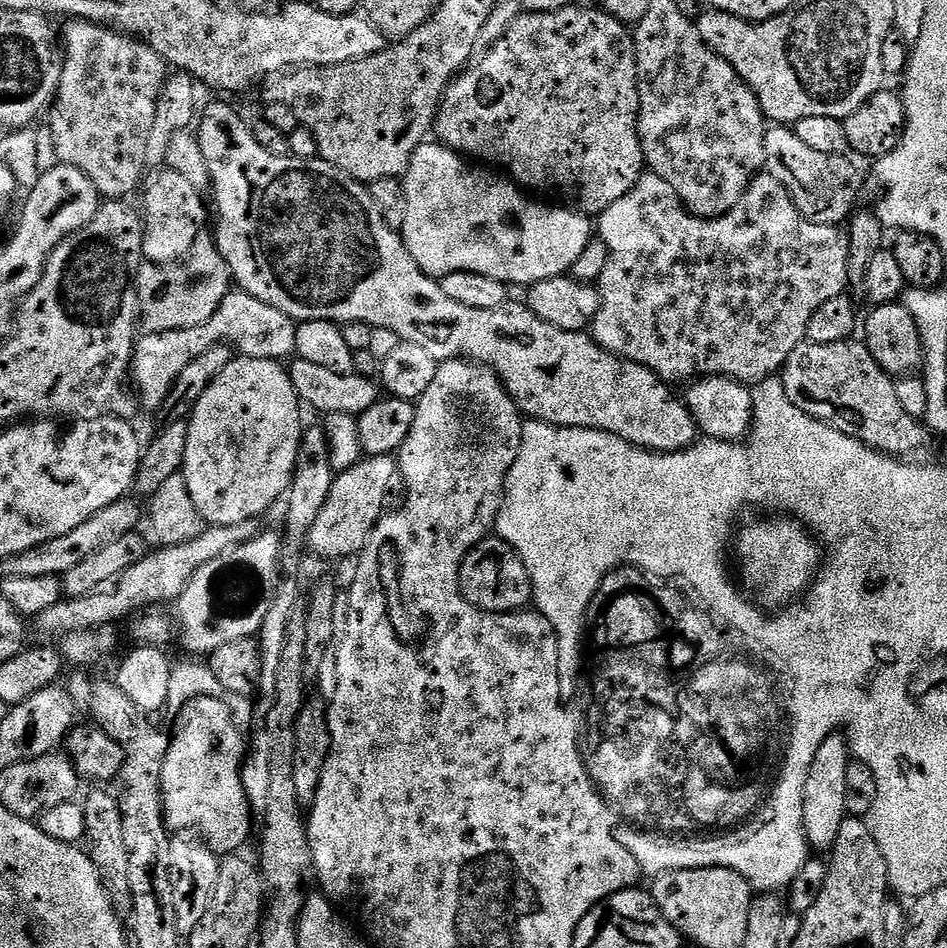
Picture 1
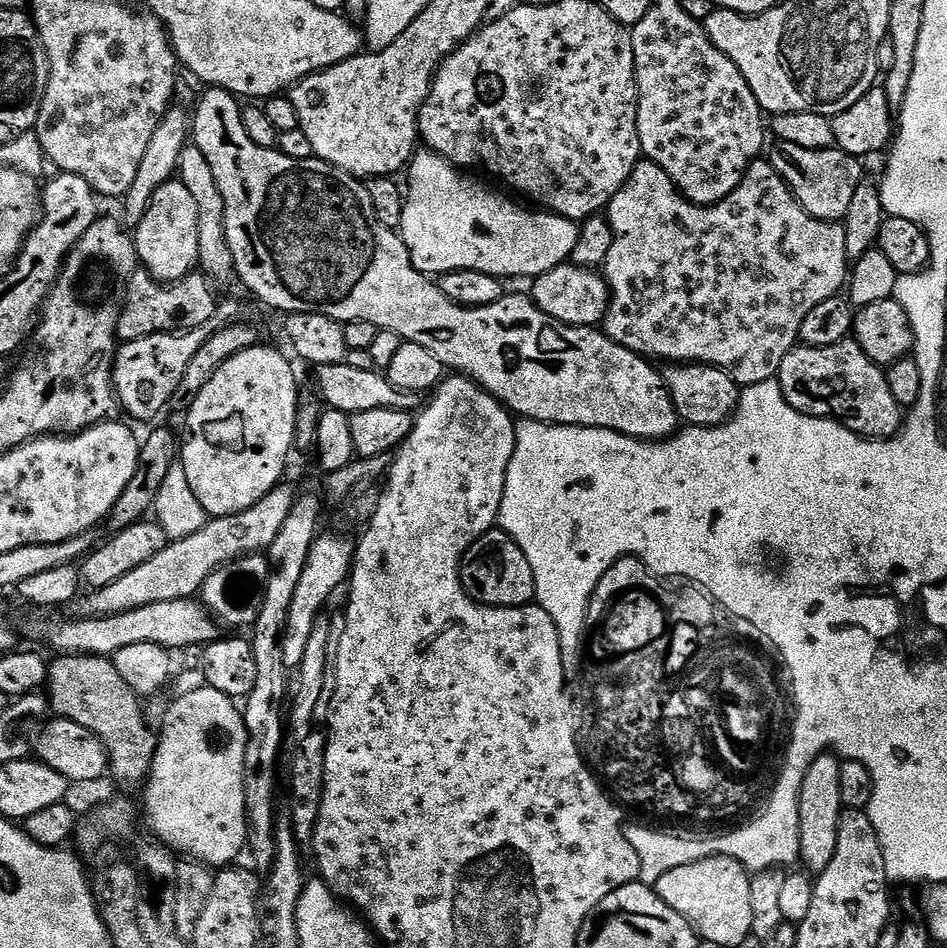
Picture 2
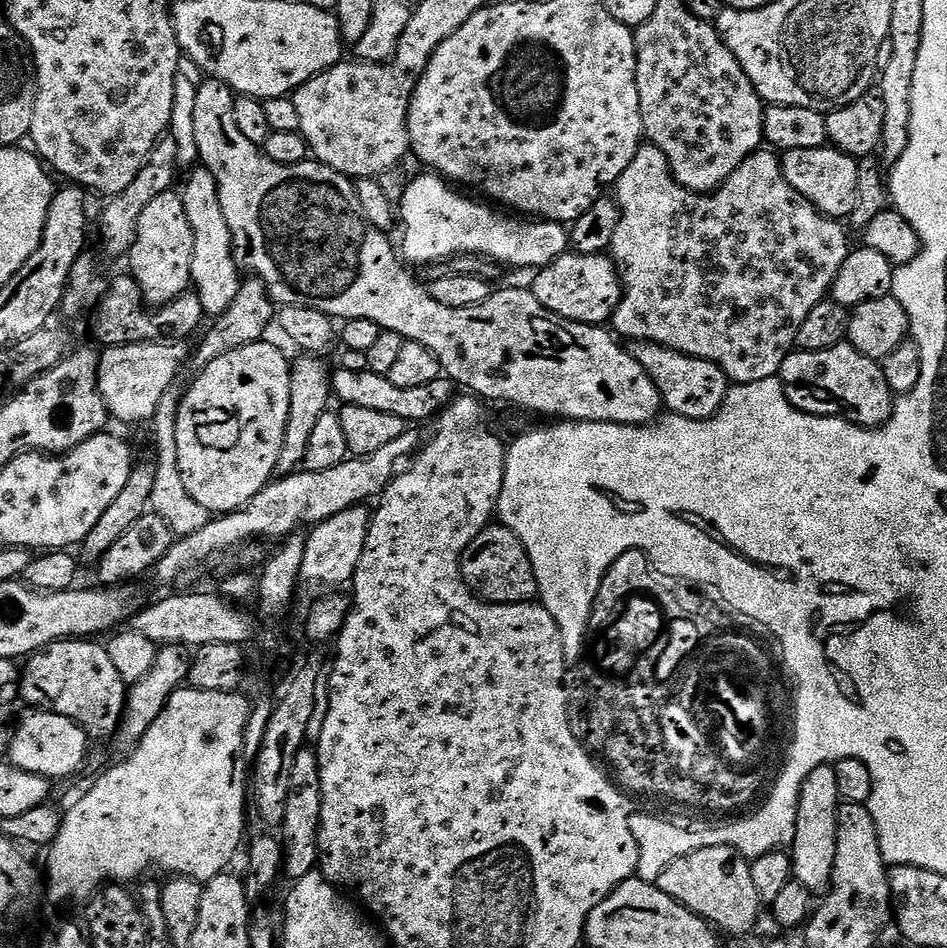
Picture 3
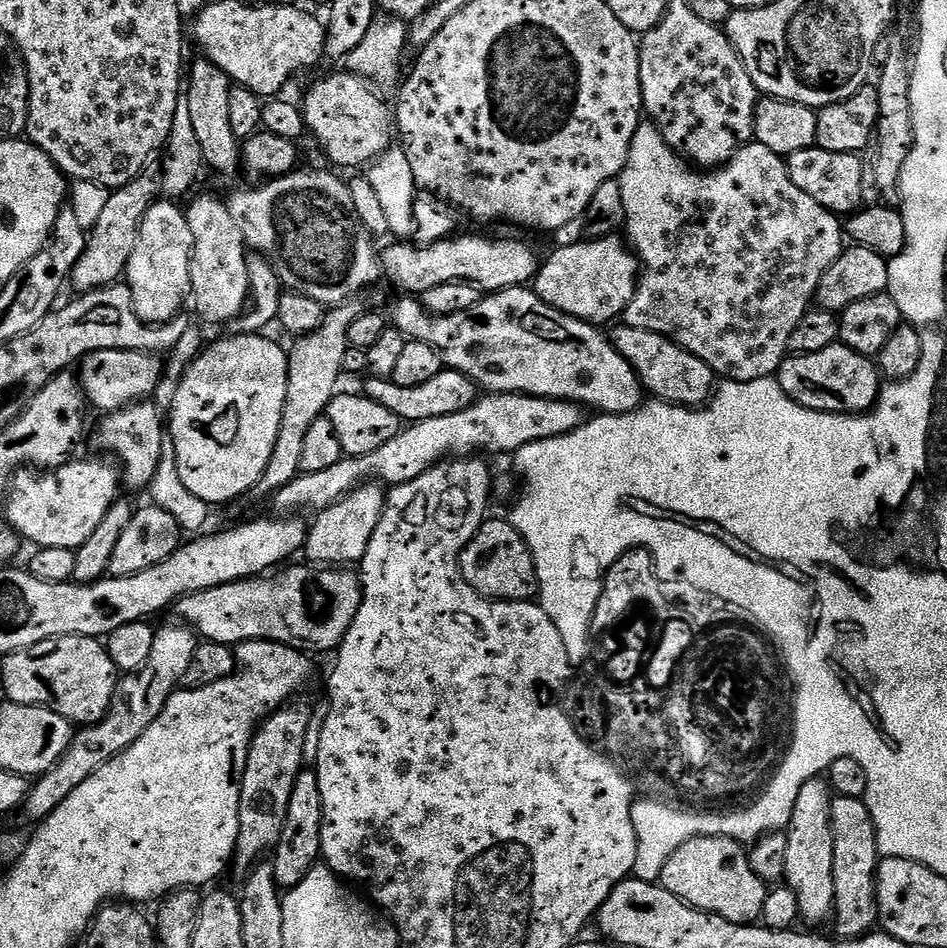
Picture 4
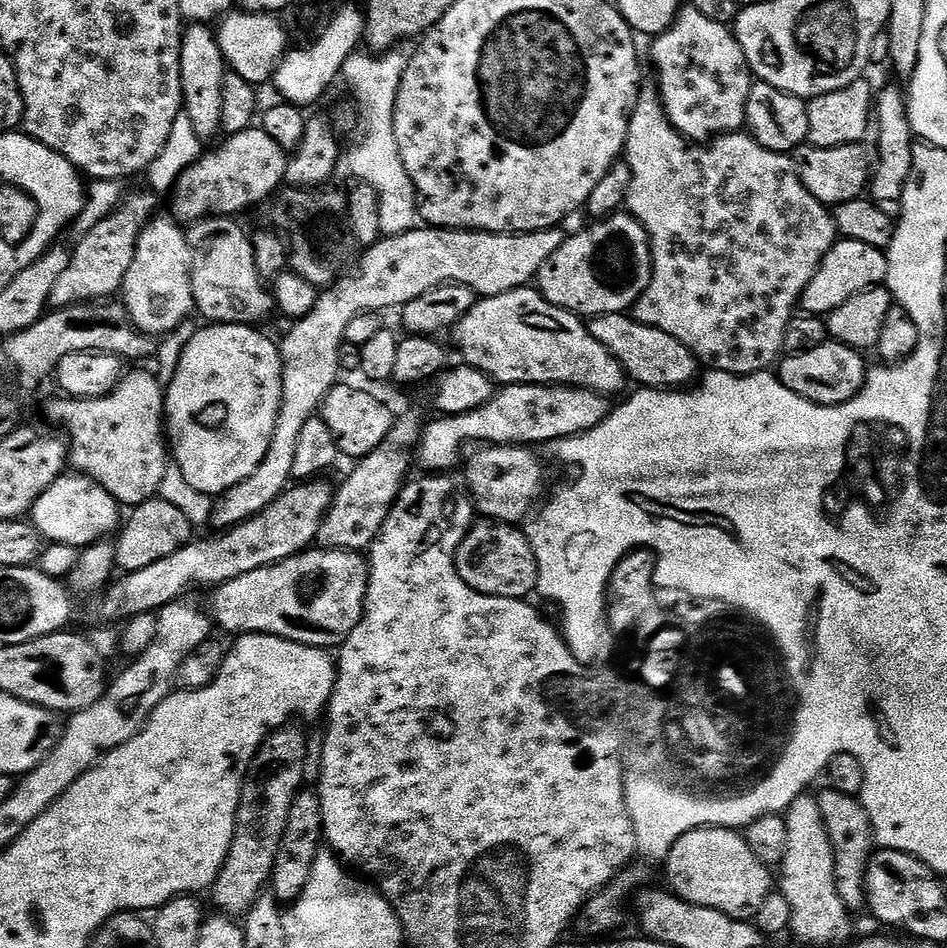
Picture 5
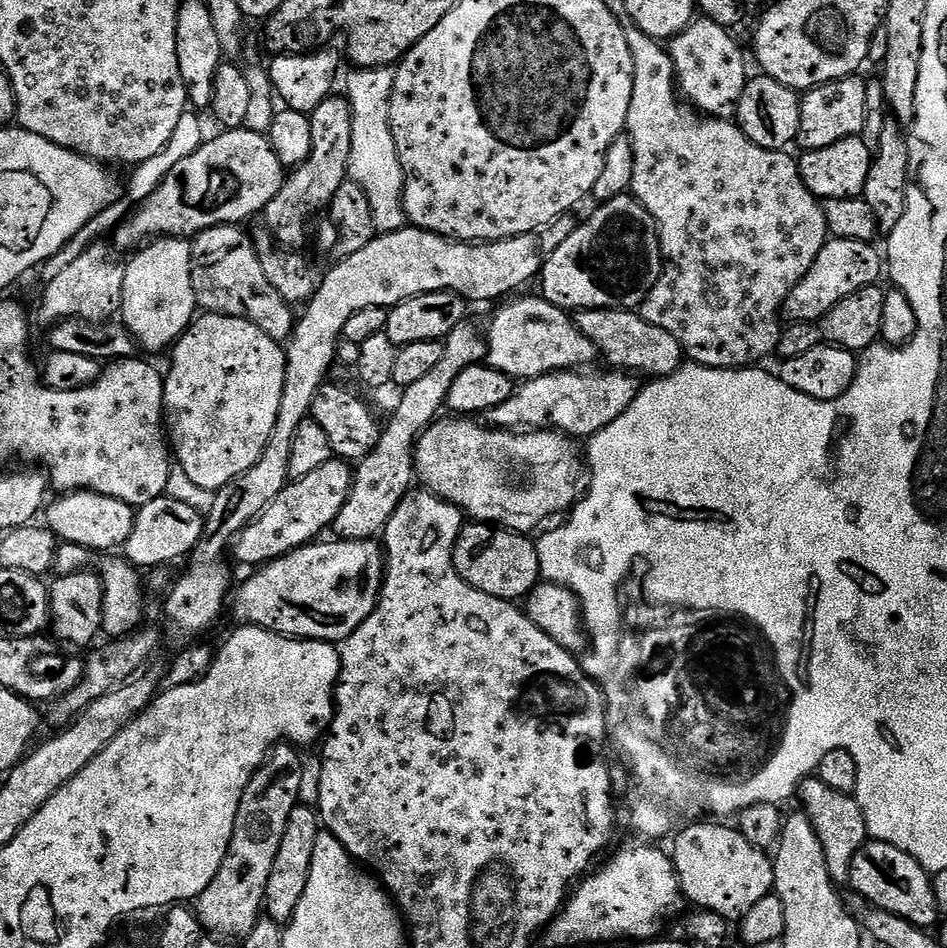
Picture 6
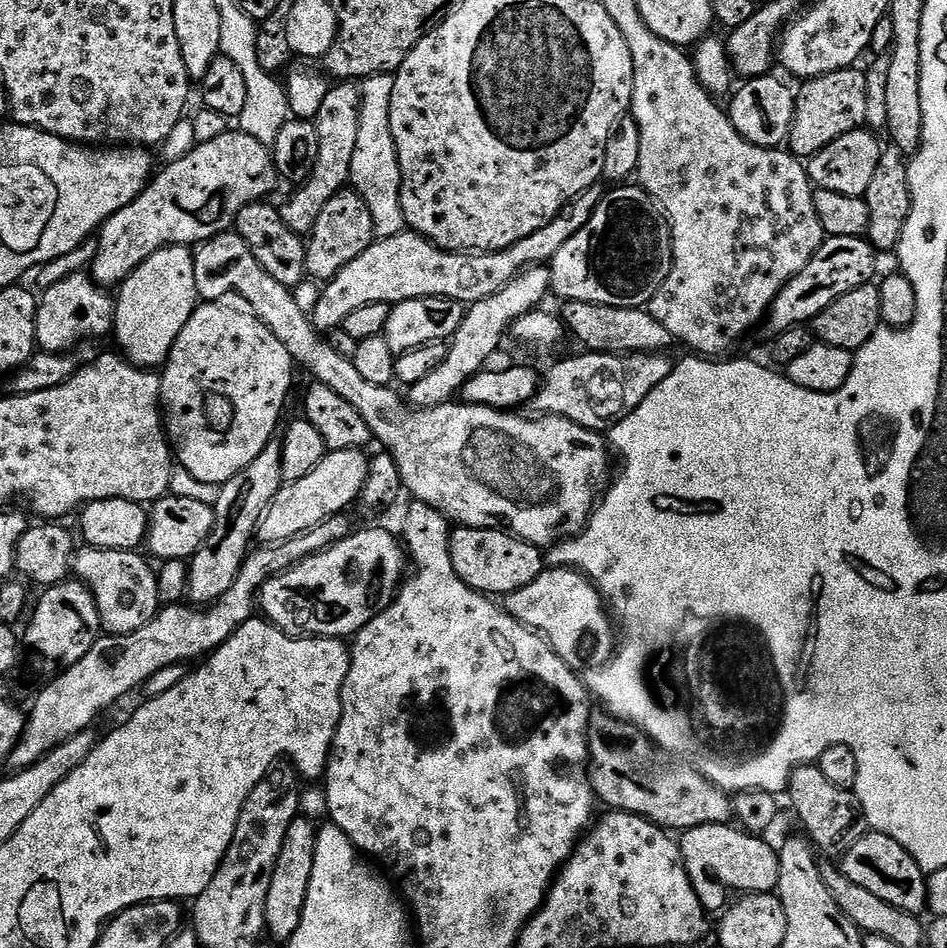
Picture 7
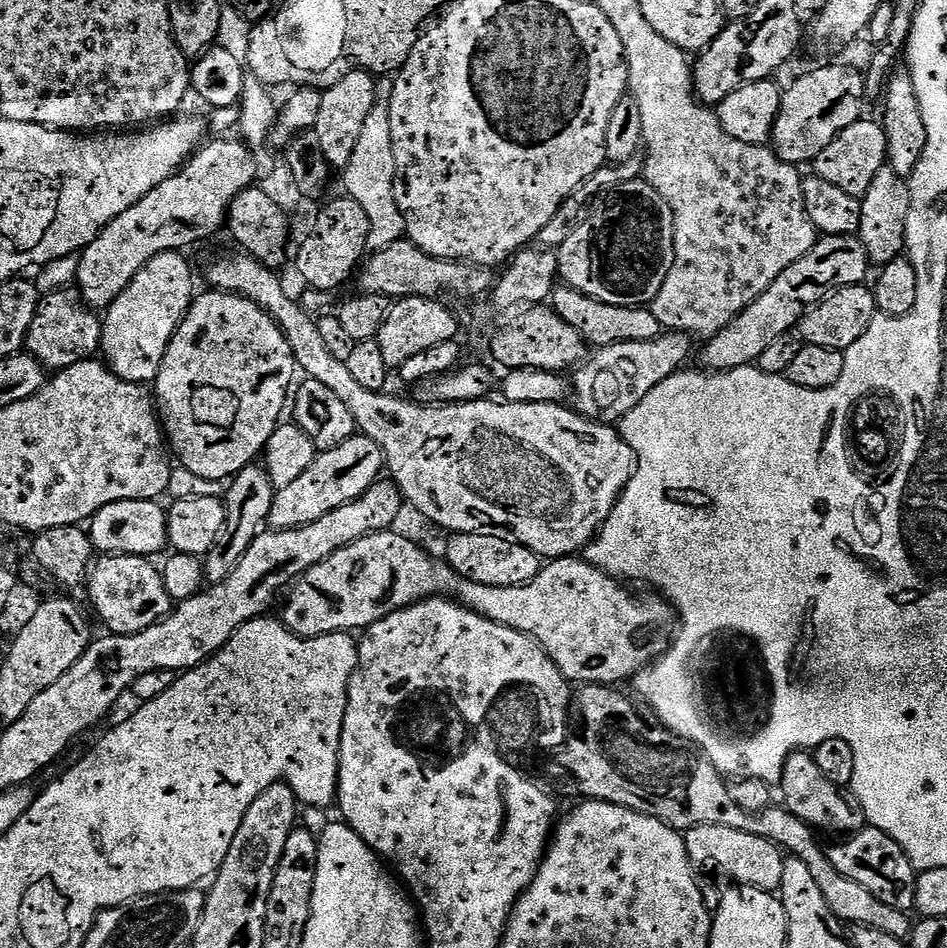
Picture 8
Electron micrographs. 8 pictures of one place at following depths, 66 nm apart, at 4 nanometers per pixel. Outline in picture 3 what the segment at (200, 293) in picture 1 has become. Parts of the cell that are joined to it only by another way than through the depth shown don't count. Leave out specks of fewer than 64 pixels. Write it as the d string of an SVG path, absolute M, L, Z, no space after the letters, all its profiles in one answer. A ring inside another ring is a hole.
M124 274L124 276L118 277L116 281L114 279L111 281L103 300L94 309L94 315L96 317L92 320L92 332L101 340L101 345L104 346L154 342L155 340L187 341L189 339L188 336L194 335L199 330L200 323L205 323L206 320L204 311L202 310L202 302L195 290L183 292L178 298L174 298L170 302L166 302L155 308L146 303L143 292L140 291L135 278L131 274Z

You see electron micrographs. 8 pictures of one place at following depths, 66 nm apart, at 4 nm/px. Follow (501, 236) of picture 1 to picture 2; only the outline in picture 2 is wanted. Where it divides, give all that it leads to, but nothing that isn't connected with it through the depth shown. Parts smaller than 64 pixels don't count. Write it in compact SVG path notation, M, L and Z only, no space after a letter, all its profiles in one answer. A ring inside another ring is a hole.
M420 150L413 155L407 169L408 184L406 180L406 195L404 198L404 209L402 210L402 222L399 226L400 237L404 240L406 250L410 254L410 262L419 272L424 273L429 278L439 278L445 272L457 272L458 270L478 270L482 274L490 274L491 276L499 276L507 278L507 276L529 276L535 278L546 274L550 270L554 270L560 264L566 264L571 261L572 251L574 250L574 242L578 242L578 234L580 233L577 221L568 220L564 216L557 216L554 212L547 210L533 210L531 207L523 208L520 204L515 204L512 200L507 200L500 192L495 192L492 188L487 188L480 180L475 180L475 175L465 174L461 169L449 160L443 160L437 152Z

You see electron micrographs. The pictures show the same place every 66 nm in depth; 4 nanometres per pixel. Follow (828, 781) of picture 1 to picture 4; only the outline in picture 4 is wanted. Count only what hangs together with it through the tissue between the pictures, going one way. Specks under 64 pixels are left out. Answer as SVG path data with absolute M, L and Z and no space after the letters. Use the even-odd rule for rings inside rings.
M827 779L808 780L790 814L786 829L786 870L783 883L798 898L800 920L808 924L820 924L834 912L834 834L830 822L830 806L833 791Z

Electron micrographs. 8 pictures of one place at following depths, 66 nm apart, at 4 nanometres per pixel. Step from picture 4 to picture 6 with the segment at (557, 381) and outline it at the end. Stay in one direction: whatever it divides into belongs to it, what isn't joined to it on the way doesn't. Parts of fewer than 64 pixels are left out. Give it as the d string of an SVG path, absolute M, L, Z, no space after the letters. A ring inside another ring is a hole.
M524 296L511 299L499 305L500 308L492 316L492 321L486 328L486 363L489 368L497 368L511 376L517 382L533 380L539 376L545 376L551 372L567 372L569 370L580 370L592 359L597 359L598 353L596 347L578 330L575 319L564 309L554 306L550 301L536 296Z

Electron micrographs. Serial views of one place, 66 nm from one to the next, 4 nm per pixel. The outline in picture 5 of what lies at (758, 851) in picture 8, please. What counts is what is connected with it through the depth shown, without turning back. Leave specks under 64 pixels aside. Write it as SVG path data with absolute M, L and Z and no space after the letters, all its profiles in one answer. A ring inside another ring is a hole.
M689 828L669 850L667 864L667 887L675 895L686 903L721 911L732 919L751 921L774 891L773 873L754 858L747 839L731 828Z

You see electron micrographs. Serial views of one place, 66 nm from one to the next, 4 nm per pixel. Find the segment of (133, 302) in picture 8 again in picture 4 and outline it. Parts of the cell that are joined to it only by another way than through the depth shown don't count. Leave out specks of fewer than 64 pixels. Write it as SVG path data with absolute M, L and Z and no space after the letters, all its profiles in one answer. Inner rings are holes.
M167 198L156 201L142 218L138 242L126 269L126 283L132 292L134 310L138 318L147 324L164 324L170 318L181 315L180 308L192 295L192 247L194 234L190 234L190 222L185 209Z

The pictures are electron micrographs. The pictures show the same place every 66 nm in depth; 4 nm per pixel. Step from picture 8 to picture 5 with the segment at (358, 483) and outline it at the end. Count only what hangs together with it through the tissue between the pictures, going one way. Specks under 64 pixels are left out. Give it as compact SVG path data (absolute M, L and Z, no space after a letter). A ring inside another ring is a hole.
M313 478L307 482L293 483L274 503L251 520L237 524L223 534L216 534L213 540L193 539L174 550L174 554L158 562L150 562L150 566L142 566L142 570L137 572L121 575L121 580L109 583L99 597L97 618L104 624L112 624L115 620L123 622L138 614L157 613L185 595L191 584L225 584L242 574L250 574L250 570L277 564L297 556L299 552L308 551L316 544L318 530L332 505L333 485L324 482L323 479Z

